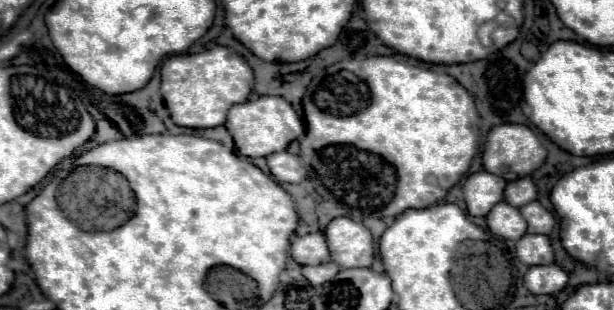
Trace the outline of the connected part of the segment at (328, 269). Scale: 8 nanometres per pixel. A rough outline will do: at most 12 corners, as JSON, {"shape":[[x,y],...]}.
{"shape":[[334,262],[302,266],[312,286],[330,282],[340,266]]}

